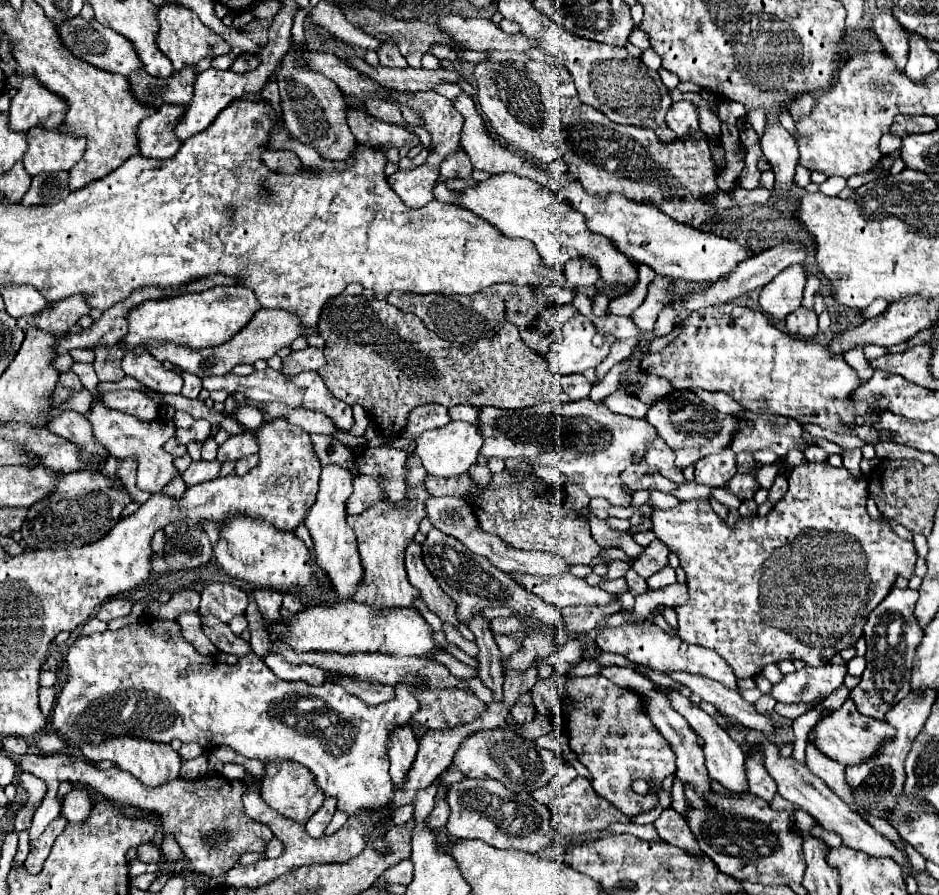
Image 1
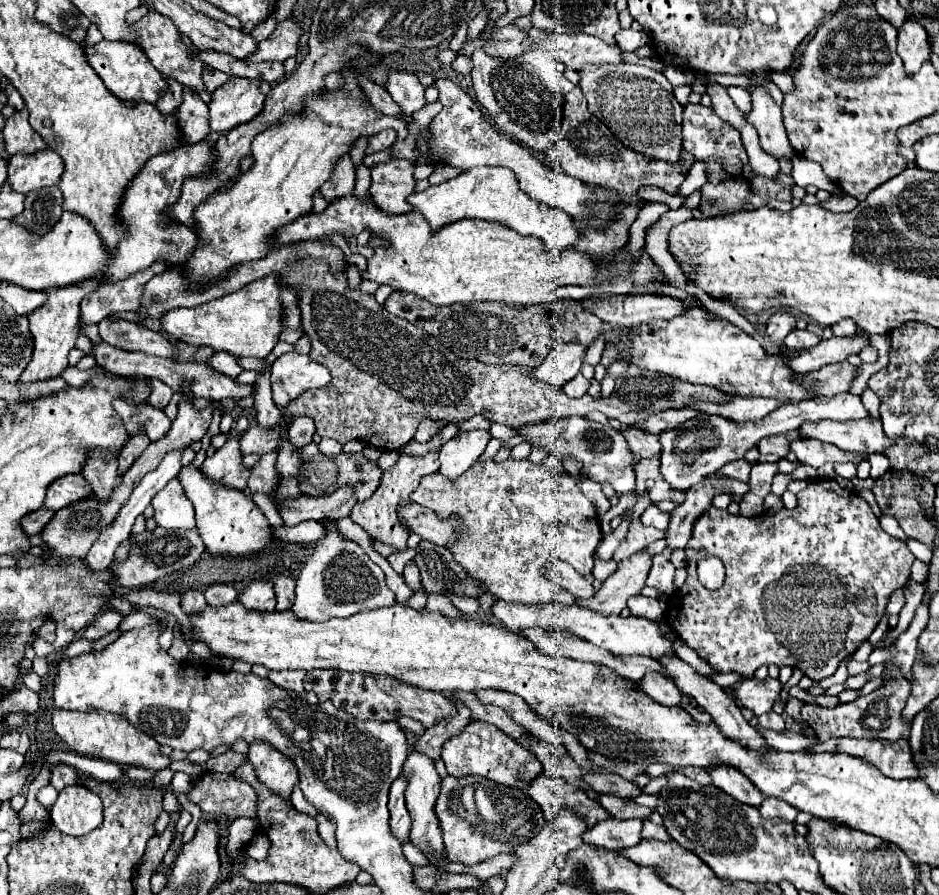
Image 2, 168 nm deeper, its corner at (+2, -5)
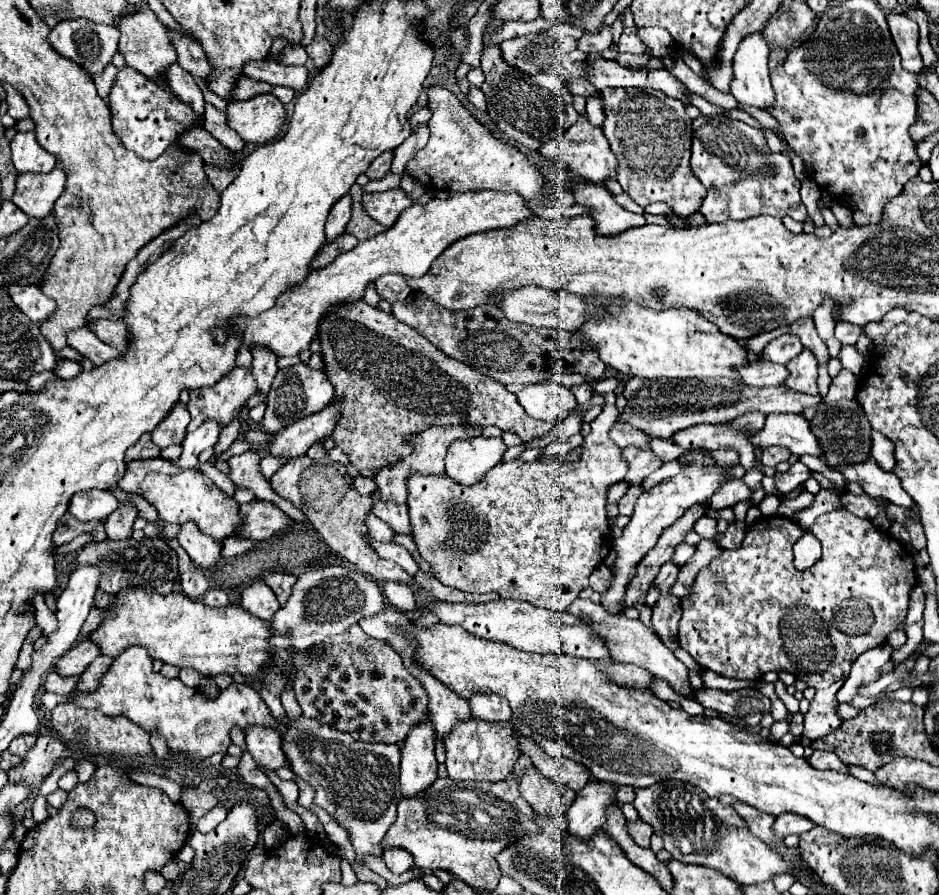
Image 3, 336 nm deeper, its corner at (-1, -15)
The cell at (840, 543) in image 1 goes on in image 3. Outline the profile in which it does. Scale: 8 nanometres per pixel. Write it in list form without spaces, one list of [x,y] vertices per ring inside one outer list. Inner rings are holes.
[[[846,508],[818,516],[810,532],[822,544],[822,558],[808,570],[796,570],[792,546],[804,534],[804,528],[782,516],[760,518],[756,524],[748,526],[742,544],[734,550],[722,550],[710,566],[702,568],[690,594],[680,600],[682,618],[678,644],[702,668],[726,678],[756,680],[768,670],[784,670],[816,688],[816,706],[810,706],[804,716],[804,736],[816,740],[842,724],[836,716],[836,692],[848,678],[854,660],[866,650],[882,646],[888,634],[904,622],[916,576],[906,548],[894,536],[876,528],[872,520],[854,516]],[[716,578],[728,578],[728,586],[718,584]]]

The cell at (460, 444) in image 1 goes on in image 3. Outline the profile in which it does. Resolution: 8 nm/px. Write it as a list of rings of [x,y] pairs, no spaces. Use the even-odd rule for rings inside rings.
[[[470,438],[456,440],[446,454],[446,476],[458,484],[474,484],[496,466],[506,452],[500,438]]]

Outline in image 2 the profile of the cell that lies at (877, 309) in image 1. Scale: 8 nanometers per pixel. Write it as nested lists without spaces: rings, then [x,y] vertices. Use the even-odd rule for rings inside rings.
[[[841,320],[841,322],[833,324],[831,330],[833,330],[835,336],[853,336],[853,334],[855,334],[855,322],[851,322],[851,320]]]

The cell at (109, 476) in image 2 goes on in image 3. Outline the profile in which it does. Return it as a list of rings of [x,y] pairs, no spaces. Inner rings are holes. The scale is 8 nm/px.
[[[122,500],[118,502],[118,508],[116,512],[112,512],[106,522],[104,522],[104,530],[106,530],[106,536],[110,540],[124,540],[124,538],[130,538],[132,536],[132,524],[138,516],[138,510],[132,506],[130,500]]]

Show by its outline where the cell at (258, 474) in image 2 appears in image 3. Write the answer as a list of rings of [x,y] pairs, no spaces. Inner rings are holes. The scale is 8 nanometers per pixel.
[[[298,456],[284,462],[276,474],[270,478],[272,490],[290,500],[298,510],[302,510],[316,532],[324,538],[324,542],[338,552],[342,558],[352,562],[360,572],[372,576],[374,580],[394,580],[412,584],[412,578],[392,560],[384,560],[372,552],[372,546],[366,542],[370,536],[370,528],[366,526],[366,516],[372,510],[372,496],[360,496],[354,488],[354,478],[348,476],[346,466],[340,462],[332,462],[328,456],[320,460],[312,460],[308,456]]]

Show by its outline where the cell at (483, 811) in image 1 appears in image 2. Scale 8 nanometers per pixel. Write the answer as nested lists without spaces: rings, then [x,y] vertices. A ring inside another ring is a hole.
[[[445,776],[435,802],[435,816],[443,832],[443,854],[465,866],[473,866],[497,854],[507,854],[513,846],[527,842],[545,826],[541,808],[523,790],[481,776]]]

